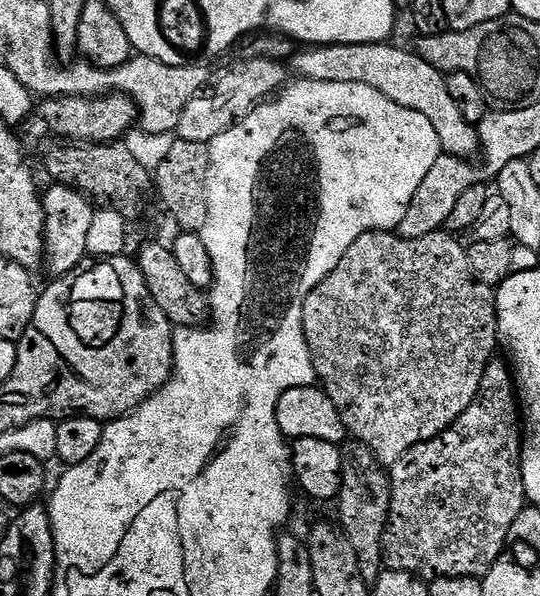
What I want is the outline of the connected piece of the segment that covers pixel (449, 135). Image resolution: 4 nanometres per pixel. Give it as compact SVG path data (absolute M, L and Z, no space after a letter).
M395 42L382 43L326 43L308 45L293 57L290 67L301 79L310 81L342 81L370 85L370 89L378 89L382 97L390 97L392 103L402 105L406 109L414 109L434 125L434 133L438 133L443 154L456 155L459 159L468 159L480 151L480 137L477 128L467 123L458 113L458 105L450 101L450 93L446 93L445 72L434 69L415 50L395 47Z

